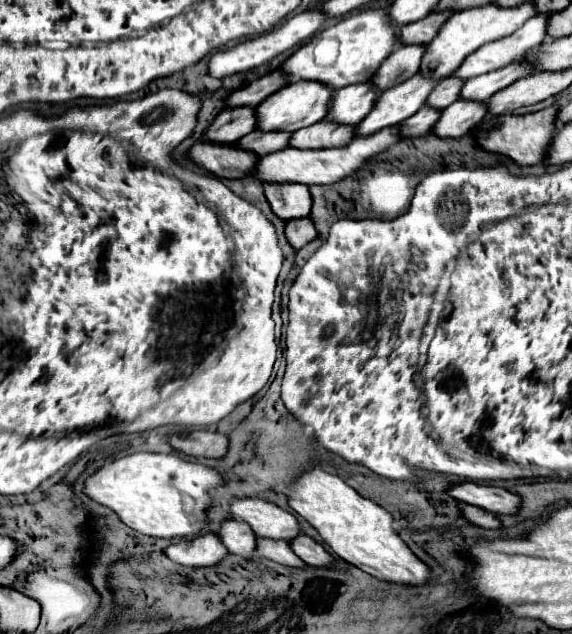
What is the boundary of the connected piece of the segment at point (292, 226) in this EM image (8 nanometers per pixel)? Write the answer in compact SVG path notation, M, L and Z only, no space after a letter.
M297 218L297 220L289 220L285 224L285 238L291 244L291 248L299 250L303 248L307 242L311 242L315 238L315 226L311 222L311 218Z

